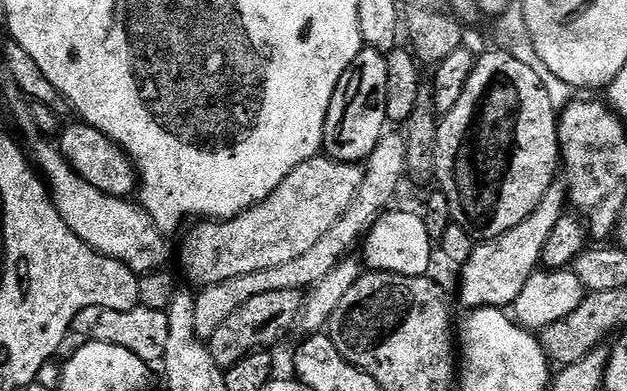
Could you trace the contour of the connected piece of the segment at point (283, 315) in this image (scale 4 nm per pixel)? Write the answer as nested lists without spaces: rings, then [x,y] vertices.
[[[299,289],[294,291],[266,291],[266,295],[254,295],[254,299],[242,303],[230,319],[222,322],[222,327],[214,331],[214,335],[207,338],[206,344],[214,355],[214,363],[222,370],[230,368],[234,363],[247,355],[271,350],[288,332],[298,325],[301,309],[304,307],[306,297]]]

